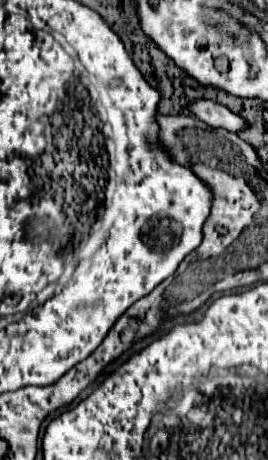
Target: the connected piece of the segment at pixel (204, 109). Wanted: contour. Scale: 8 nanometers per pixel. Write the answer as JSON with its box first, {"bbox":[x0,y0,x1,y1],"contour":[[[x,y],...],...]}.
{"bbox":[188,99,246,133],"contour":[[[210,99],[190,101],[188,111],[210,127],[222,127],[222,129],[234,131],[234,133],[246,129],[246,121],[242,117],[230,113],[230,109],[226,109],[224,105],[220,105],[216,101],[210,101]]]}

